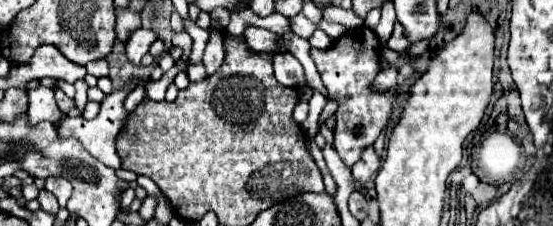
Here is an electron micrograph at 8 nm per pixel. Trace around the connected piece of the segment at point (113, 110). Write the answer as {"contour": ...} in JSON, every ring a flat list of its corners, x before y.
{"contour":[[132,79,126,87,110,93,104,97,104,101,100,103,100,113,96,119,92,121,86,121,84,117,64,117,60,123,58,123,58,133,62,133,62,137,76,137,80,143,84,143,84,147,96,157,100,159,104,165,112,167,112,169,120,169,122,167,122,161,120,161,120,155,116,151,116,139,120,137,120,133,126,129,126,123,128,123,128,111,124,109,124,101,128,97,130,91,136,89,136,79]]}

